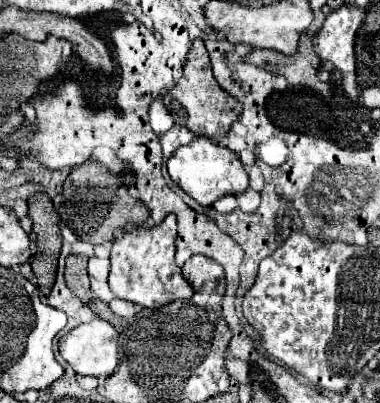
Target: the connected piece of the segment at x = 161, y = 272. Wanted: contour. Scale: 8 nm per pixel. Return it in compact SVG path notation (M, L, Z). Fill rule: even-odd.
M170 213L156 227L132 227L112 245L108 283L116 297L138 303L142 307L162 307L174 299L186 299L194 295L190 283L182 277L180 267L174 261L176 253L176 215Z

